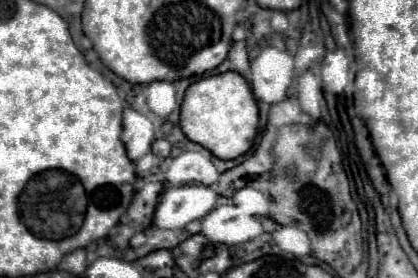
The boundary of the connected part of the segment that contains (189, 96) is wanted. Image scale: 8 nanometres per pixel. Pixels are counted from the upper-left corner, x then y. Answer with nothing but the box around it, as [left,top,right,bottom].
[181,73,259,159]

